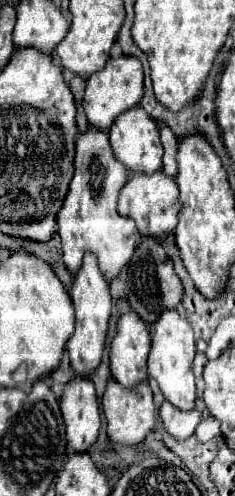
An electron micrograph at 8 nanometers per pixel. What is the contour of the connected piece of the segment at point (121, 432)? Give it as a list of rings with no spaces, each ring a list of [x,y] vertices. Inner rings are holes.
[[[108,382],[104,398],[102,398],[102,410],[108,422],[108,436],[114,442],[136,446],[140,444],[156,426],[156,404],[152,398],[152,390],[148,384],[140,384],[136,388],[124,388],[118,382]]]

